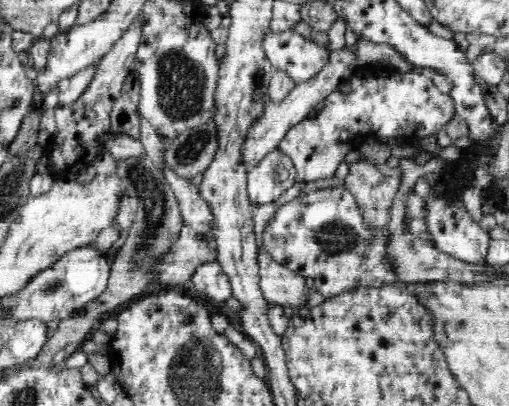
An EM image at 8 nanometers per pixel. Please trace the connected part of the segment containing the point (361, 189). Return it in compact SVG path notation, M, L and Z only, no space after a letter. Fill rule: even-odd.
M364 158L349 163L343 186L354 193L362 213L372 227L383 227L390 222L390 206L402 186L398 176L385 176Z

